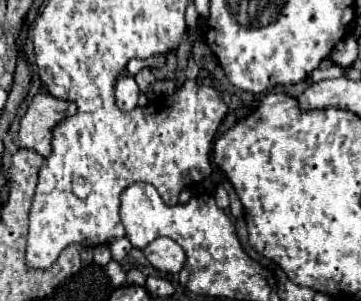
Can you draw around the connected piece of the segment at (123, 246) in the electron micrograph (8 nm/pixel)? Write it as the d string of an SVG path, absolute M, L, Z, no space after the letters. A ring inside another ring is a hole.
M123 237L110 243L109 248L112 258L117 262L121 262L121 260L128 254L130 249L132 249L132 245L126 237Z

